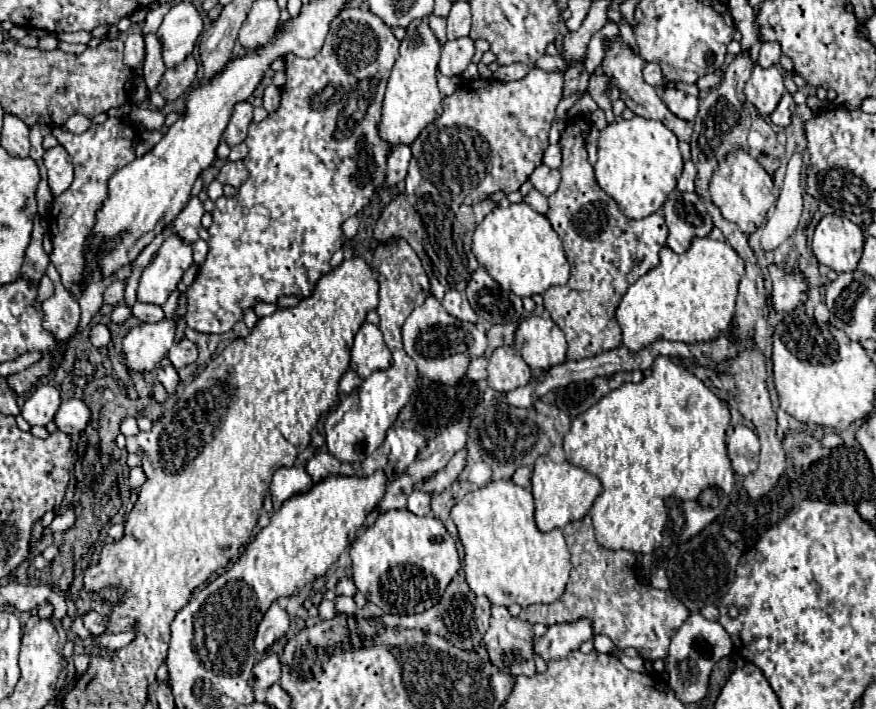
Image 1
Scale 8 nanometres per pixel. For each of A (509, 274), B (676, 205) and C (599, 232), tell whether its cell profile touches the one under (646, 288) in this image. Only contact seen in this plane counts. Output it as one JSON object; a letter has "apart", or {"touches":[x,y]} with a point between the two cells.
{"A":"apart","B":{"touches":[687,249]},"C":{"touches":[626,291]}}

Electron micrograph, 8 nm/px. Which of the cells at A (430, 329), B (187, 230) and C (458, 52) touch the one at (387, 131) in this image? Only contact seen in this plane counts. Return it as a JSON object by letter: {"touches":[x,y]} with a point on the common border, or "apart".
{"A":"apart","B":"apart","C":{"touches":[439,57]}}

